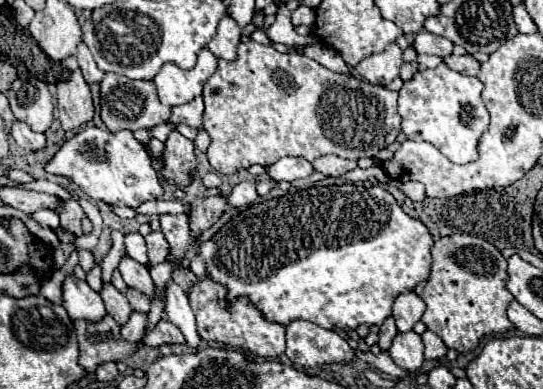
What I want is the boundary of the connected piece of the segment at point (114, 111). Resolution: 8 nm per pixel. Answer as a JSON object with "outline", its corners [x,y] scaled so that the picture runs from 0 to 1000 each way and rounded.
{"outline":[[[197,188],[190,198],[186,208],[186,311],[204,342],[227,337],[227,332],[238,332],[238,337],[274,332],[293,316],[304,316],[311,296],[315,296],[315,280],[293,260],[282,208],[241,208],[212,188]]]}

